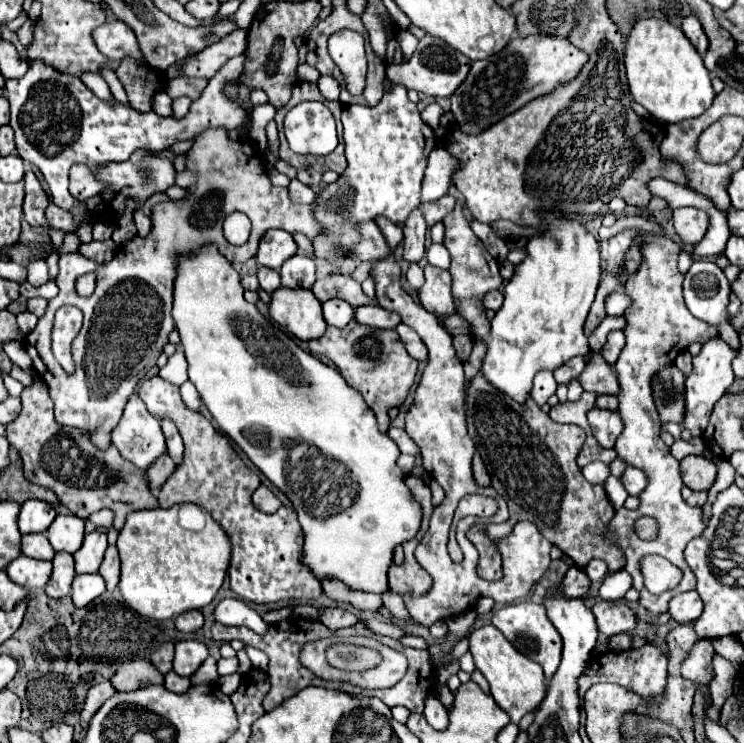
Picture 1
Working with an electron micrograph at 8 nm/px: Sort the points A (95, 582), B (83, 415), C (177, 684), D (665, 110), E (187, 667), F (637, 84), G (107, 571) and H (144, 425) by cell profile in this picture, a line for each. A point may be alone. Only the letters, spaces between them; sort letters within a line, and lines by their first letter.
A
B
C
D F
E
G
H

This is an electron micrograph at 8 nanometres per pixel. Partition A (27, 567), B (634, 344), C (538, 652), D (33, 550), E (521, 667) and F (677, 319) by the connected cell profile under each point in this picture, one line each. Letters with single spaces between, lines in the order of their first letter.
A
B F
C
D
E

